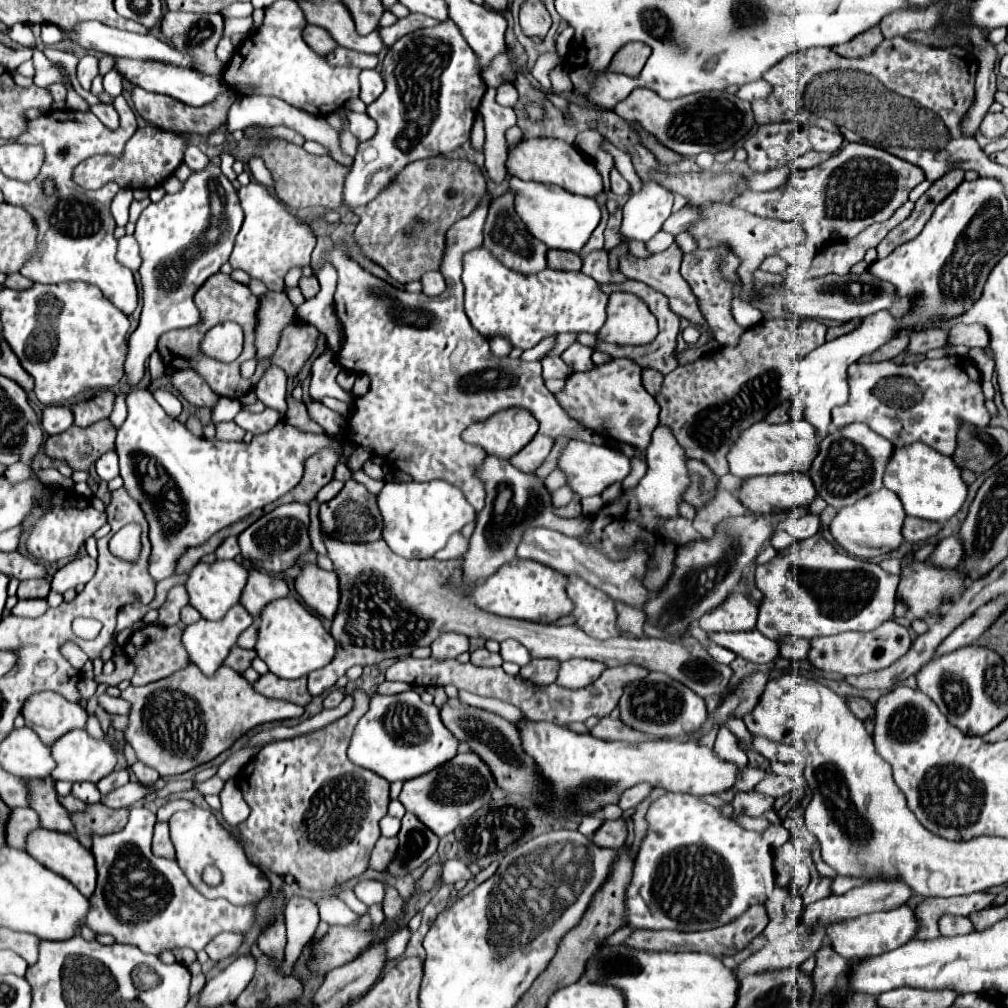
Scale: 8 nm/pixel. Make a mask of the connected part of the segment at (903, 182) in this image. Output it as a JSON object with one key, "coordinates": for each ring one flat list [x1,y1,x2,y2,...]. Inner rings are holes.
{"coordinates":[[845,144,841,152,819,166,813,166,809,170,793,170,789,176,789,182,781,186,781,190,771,192,745,192,735,200,737,208,743,208,747,212,755,212,761,218,777,218,799,224,805,234,809,234,809,242,815,246,823,246,831,240,831,232,837,230,841,238,853,238,867,226,875,222,889,220,899,206,903,206,909,200,909,192,925,180,925,172,919,166,913,166,911,162,905,162,885,150,873,148,869,144]]}

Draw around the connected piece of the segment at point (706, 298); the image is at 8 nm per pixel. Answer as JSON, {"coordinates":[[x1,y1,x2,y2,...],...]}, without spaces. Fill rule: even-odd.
{"coordinates":[[715,246,713,250,693,250,689,254,683,254,683,262,681,262,681,276,687,280,687,284,691,286,697,304,701,308,701,312,705,314,707,320,707,328,711,330,713,338,721,344,721,346,735,346,741,338,741,334,745,332,733,318,731,314,731,300,735,296,733,288,737,282,737,266,741,262,737,262,737,256,729,250,725,250,725,246]]}

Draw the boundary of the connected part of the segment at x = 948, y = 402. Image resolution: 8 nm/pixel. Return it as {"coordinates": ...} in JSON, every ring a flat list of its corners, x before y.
{"coordinates":[[945,356,939,360,921,360,913,364,885,362,855,362,849,366,849,400,843,406,833,408,833,426,843,428,853,422,863,422,893,446,907,446,913,442,923,442,941,454,951,456,957,446,959,420,975,426,987,426,991,414,985,408,985,396,981,390,981,374,969,356]]}

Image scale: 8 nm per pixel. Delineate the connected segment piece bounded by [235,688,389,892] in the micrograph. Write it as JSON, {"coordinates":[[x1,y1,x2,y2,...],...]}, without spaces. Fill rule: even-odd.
{"coordinates":[[357,688,357,690,353,690,351,696,353,696,355,706,351,708,349,714,345,714,345,716,339,718,337,722,325,726,323,730,317,730,317,732,311,732,311,734,305,734,305,736,297,736,297,738,291,738,291,740,279,740,279,742,267,744,267,746,253,758,255,762,251,762,249,766,245,766,243,772,239,774,239,778,241,778,241,782,239,782,239,784,241,784,241,792,243,792,245,802,247,802,249,808,251,808,251,814,249,814,249,818,247,818,243,824,239,824,235,836,241,840,241,844,243,844,245,852,247,852,247,856,249,856,249,860,251,860,253,864,265,868,265,870,271,870,271,872,279,874,279,876,287,876,287,874,295,876,297,884,299,884,301,888,305,888,305,890,311,890,311,892,325,892,327,888,339,886,339,884,343,884,345,880,355,878,355,876,361,876,361,874,367,870,369,854,371,854,375,842,377,842,379,836,381,836,381,834,379,834,379,820,387,814,389,782,387,782,385,778,381,778,379,774,367,770,367,768,355,766,355,764,349,762,349,758,347,758,347,746,349,746,349,742,351,742,353,730,355,730,357,722,361,720,361,716,369,710,369,694,367,694,365,690]]}

